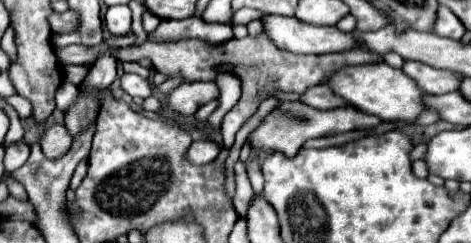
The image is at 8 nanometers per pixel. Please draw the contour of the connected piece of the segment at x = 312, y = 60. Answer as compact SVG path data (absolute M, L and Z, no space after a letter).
M266 32L258 36L246 36L242 40L228 40L226 44L208 44L204 40L176 40L176 42L144 42L140 46L126 46L126 48L110 48L104 42L98 46L66 46L62 50L56 50L58 62L60 64L94 64L100 54L110 54L120 62L138 62L142 58L148 58L152 66L158 72L164 72L168 76L184 76L186 82L196 82L196 80L214 80L216 74L220 72L234 72L242 80L242 98L238 104L224 116L222 120L222 136L224 136L224 148L230 148L234 144L234 134L240 130L240 126L256 112L258 104L254 104L254 96L258 92L296 92L302 94L306 88L314 84L324 84L326 76L330 72L346 66L346 64L370 64L370 62L380 62L382 56L368 52L368 50L354 50L354 52L340 52L340 54L292 54L288 50L278 48Z

